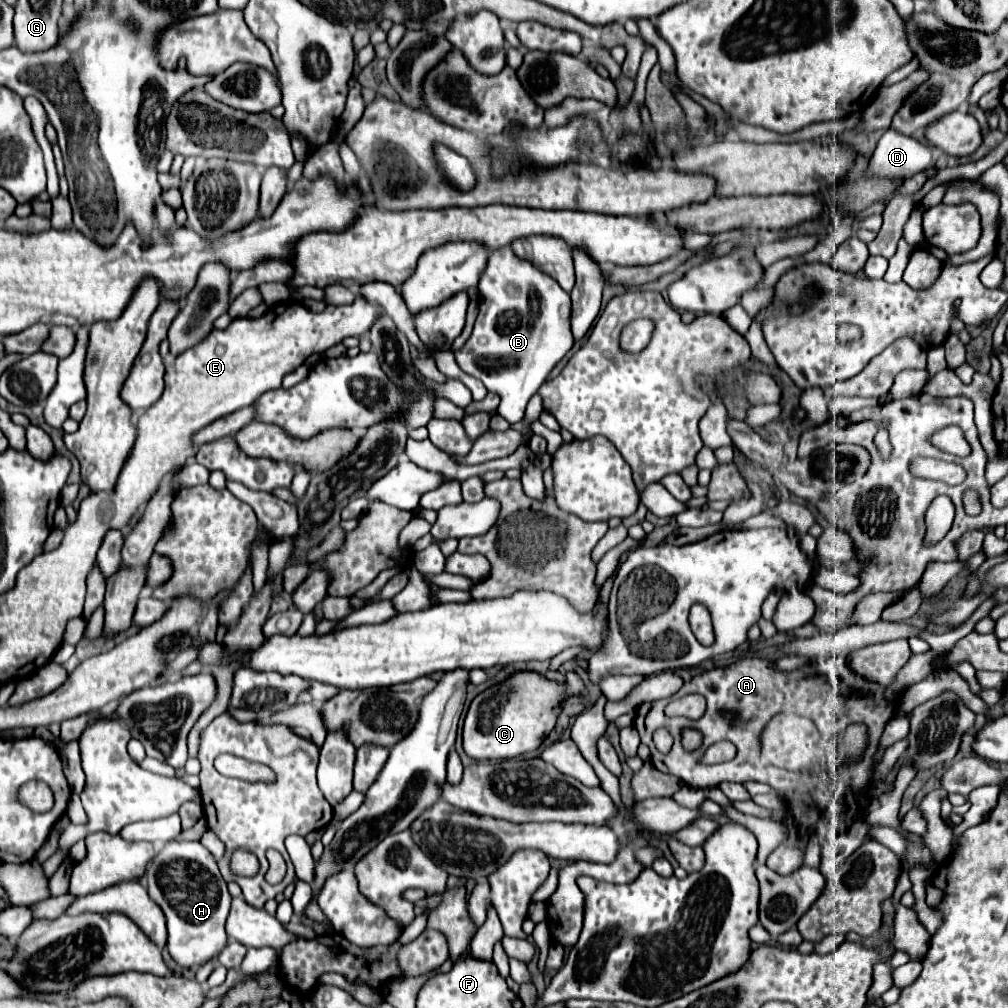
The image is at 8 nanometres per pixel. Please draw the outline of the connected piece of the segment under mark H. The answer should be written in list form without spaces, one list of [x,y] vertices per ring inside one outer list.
[[[167,842],[147,864],[145,878],[149,896],[161,906],[167,918],[167,948],[179,966],[199,968],[203,962],[211,960],[225,948],[225,920],[229,916],[231,896],[213,856],[207,848],[201,846],[201,842]]]

